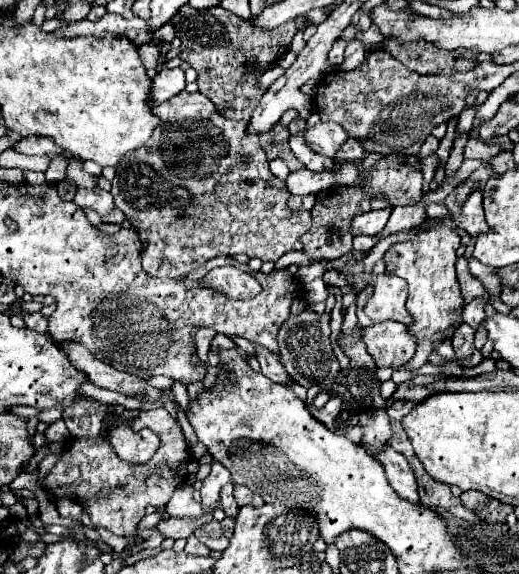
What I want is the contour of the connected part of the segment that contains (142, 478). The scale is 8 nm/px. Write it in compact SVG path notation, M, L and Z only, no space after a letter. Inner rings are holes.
M165 408L141 412L133 416L129 424L137 428L161 428L161 446L147 464L127 464L117 460L111 452L113 448L109 446L109 430L101 430L101 434L91 440L71 438L63 454L59 456L55 468L45 480L45 488L51 492L51 496L77 496L79 504L89 512L91 520L97 526L107 528L117 536L123 536L127 540L123 558L131 554L131 548L137 542L137 526L145 516L145 508L149 504L164 507L162 504L171 500L175 488L187 480L187 462L191 460L181 426Z

